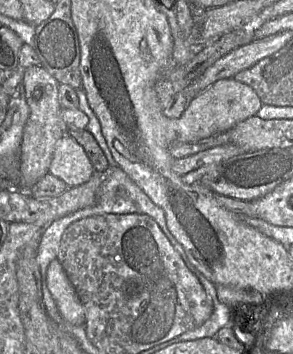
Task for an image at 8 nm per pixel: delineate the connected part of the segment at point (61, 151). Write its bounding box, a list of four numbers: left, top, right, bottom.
[49,134,95,188]

